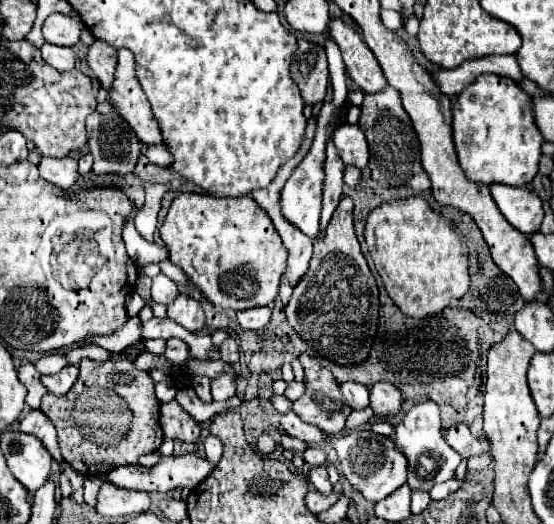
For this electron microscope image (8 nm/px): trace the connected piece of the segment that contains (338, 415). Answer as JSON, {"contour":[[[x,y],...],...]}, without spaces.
{"contour":[[[300,353],[298,361],[302,363],[304,373],[306,373],[306,379],[304,379],[306,393],[298,401],[294,401],[294,413],[302,417],[306,423],[320,427],[328,435],[342,433],[346,427],[346,419],[352,411],[350,405],[332,401],[330,397],[326,397],[326,389],[318,387],[318,359],[316,357],[308,353]]]}

